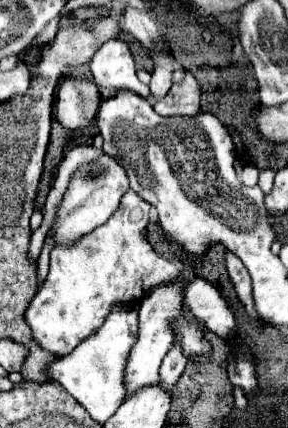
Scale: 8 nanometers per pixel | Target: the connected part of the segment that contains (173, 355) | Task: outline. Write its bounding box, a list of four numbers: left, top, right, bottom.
[159,343,187,389]

